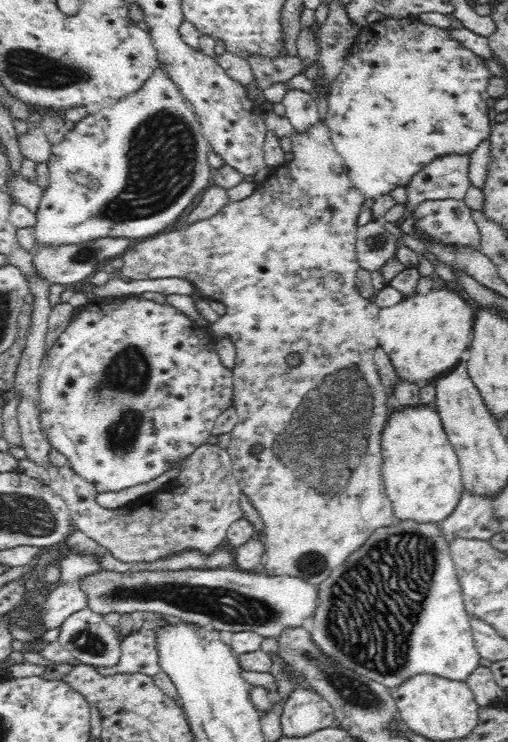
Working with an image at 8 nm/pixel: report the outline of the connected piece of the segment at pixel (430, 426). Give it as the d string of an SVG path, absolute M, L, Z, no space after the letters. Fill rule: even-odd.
M419 404L416 407L397 408L387 419L380 444L381 478L394 516L396 519L410 520L414 523L439 523L456 508L460 496L465 494L463 486L463 492L460 492L463 480L458 457L444 433L440 415L437 410Z

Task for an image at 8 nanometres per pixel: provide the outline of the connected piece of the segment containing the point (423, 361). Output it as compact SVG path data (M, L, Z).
M438 288L424 294L417 292L414 296L405 296L398 306L382 308L377 314L377 322L374 322L373 335L379 347L388 355L400 381L426 383L428 378L452 370L464 356L472 340L476 312L477 308L469 306L458 293L450 289Z

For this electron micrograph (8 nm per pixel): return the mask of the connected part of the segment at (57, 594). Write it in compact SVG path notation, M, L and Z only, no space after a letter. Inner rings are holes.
M66 550L58 556L59 581L48 594L41 618L46 630L57 628L77 610L87 607L88 596L83 591L83 580L102 571L94 556Z

